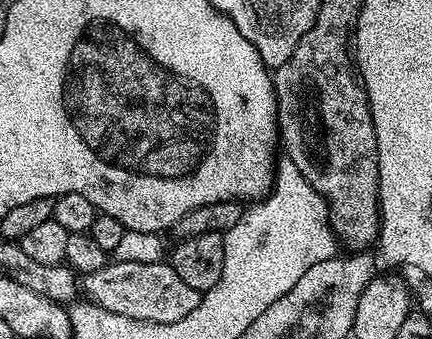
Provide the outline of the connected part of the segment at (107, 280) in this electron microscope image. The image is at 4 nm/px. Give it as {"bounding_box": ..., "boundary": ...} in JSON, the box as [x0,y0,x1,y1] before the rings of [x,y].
{"bounding_box":[81,261,203,323],"boundary":[[[107,261],[104,269],[85,276],[81,290],[88,294],[89,302],[100,305],[105,311],[120,313],[124,317],[136,317],[136,321],[171,323],[188,317],[192,309],[202,303],[203,292],[192,289],[177,275],[169,262],[141,263],[140,261]]]}

